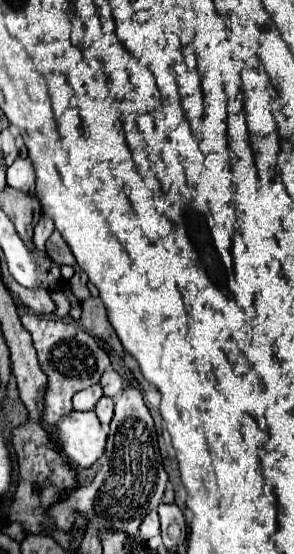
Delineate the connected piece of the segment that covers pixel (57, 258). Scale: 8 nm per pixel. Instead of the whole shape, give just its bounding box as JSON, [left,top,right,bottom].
[46,230,80,269]

